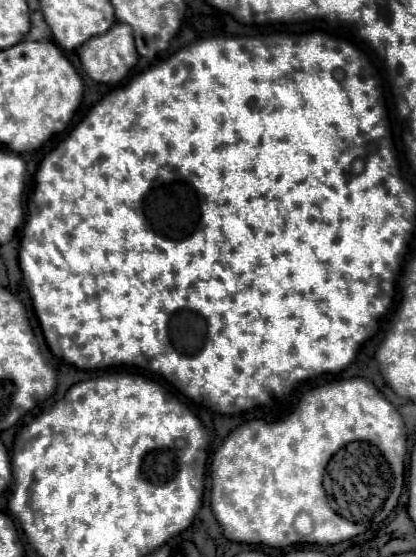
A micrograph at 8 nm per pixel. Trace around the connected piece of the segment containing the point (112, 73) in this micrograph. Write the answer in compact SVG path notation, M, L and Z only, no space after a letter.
M114 23L108 33L88 39L80 49L78 57L84 71L98 83L122 84L130 69L138 63L134 37L130 25Z

